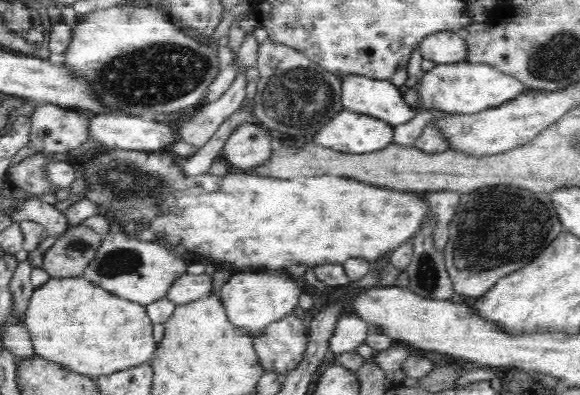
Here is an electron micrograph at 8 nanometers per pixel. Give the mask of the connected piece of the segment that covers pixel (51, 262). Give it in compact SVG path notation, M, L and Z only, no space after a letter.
M82 222L69 225L44 252L41 268L51 278L82 276L88 264L96 257L104 238Z

